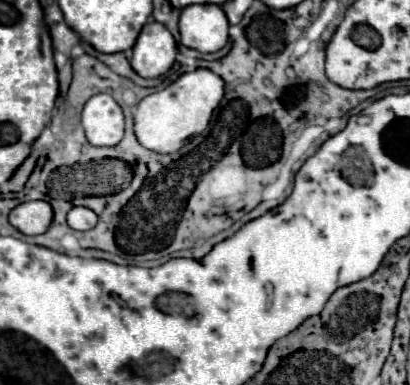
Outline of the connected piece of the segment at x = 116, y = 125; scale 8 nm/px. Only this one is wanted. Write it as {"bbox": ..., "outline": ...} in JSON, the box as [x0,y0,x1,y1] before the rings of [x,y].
{"bbox":[83,94,123,146],"outline":[[[95,94],[83,108],[83,128],[93,146],[115,146],[123,138],[123,110],[113,96]]]}

